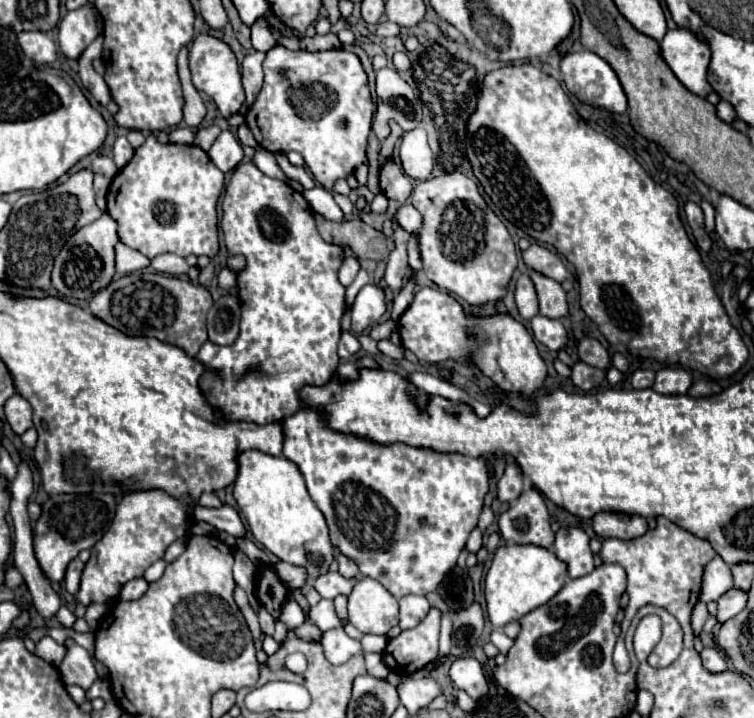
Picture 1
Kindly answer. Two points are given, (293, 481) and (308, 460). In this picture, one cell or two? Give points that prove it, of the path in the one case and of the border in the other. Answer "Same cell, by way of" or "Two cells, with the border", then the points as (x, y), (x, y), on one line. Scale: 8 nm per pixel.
Two cells, with the border (283, 456), (287, 460), (294, 462), (301, 471), (312, 501), (323, 512), (323, 516), (327, 521), (330, 539), (334, 547)

